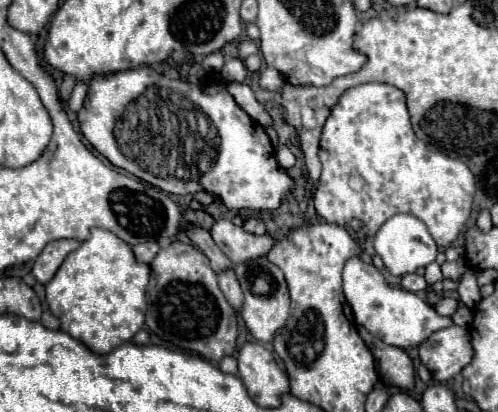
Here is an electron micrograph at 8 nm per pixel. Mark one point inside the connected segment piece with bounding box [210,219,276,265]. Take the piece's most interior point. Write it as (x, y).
(240, 246)

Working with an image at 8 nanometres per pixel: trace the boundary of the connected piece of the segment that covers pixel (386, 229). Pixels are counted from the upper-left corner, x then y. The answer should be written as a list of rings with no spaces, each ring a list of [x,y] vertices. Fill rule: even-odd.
[[[412,215],[390,217],[380,227],[380,231],[374,235],[374,249],[382,257],[386,269],[398,277],[404,273],[414,273],[418,267],[426,267],[428,263],[432,263],[436,259],[436,253],[438,253],[438,247],[432,239],[432,235],[428,233],[426,225]]]

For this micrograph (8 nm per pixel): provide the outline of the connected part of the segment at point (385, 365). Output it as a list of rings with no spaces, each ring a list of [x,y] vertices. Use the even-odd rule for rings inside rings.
[[[360,327],[358,331],[364,343],[370,347],[378,363],[378,371],[382,371],[380,373],[382,381],[386,385],[396,385],[396,387],[404,387],[406,391],[412,391],[414,389],[414,363],[408,357],[408,353],[404,349],[396,349],[382,343],[376,335],[368,333],[364,327]]]

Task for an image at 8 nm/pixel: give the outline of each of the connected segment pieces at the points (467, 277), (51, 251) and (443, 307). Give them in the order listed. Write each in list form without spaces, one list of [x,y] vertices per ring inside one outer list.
[[[468,269],[468,271],[460,277],[458,293],[460,293],[462,303],[464,303],[468,309],[474,309],[476,303],[482,299],[480,289],[478,289],[478,283],[476,283],[476,273],[474,273],[472,269]]]
[[[60,239],[60,241],[48,243],[32,267],[32,275],[36,277],[36,281],[42,285],[48,283],[54,277],[56,269],[66,259],[66,255],[72,253],[78,245],[80,245],[80,241],[76,241],[76,239]]]
[[[442,299],[442,301],[438,301],[434,305],[434,309],[436,309],[438,315],[454,315],[456,307],[458,307],[458,301],[456,299]]]

